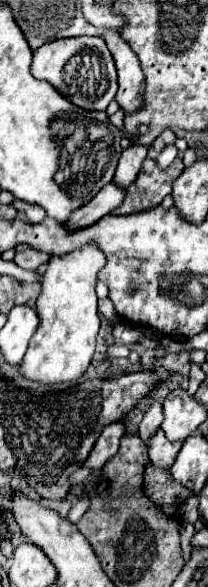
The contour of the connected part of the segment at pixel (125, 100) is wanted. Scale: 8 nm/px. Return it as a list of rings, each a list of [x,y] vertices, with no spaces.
[[[106,29],[102,33],[102,39],[110,47],[118,71],[116,101],[126,113],[136,111],[142,105],[142,93],[144,93],[144,73],[140,69],[138,55],[134,55],[132,47],[116,31]]]

